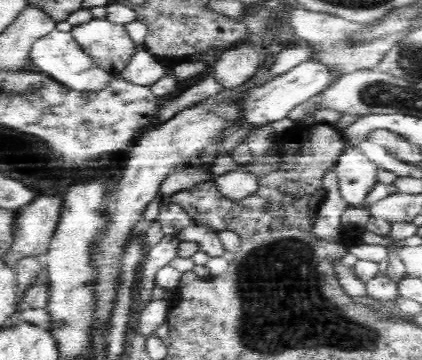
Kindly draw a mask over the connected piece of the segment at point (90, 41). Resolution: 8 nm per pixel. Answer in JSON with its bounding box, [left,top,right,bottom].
[71,18,137,74]

